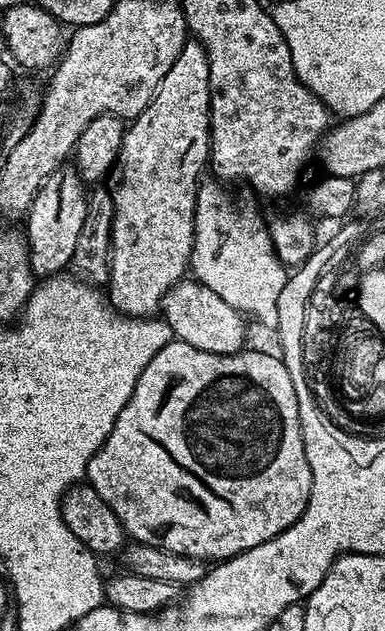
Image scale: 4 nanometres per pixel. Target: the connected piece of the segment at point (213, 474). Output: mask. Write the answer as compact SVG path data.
M172 339L168 345L161 347L161 351L157 351L157 355L153 355L153 359L149 359L149 367L141 371L141 379L137 379L137 387L133 387L129 403L121 407L121 415L117 415L117 423L113 423L113 431L109 431L109 439L105 439L93 459L89 459L85 474L97 495L109 503L113 515L117 515L123 525L124 534L132 542L161 547L165 551L189 555L208 563L218 563L273 540L278 533L301 519L309 503L313 471L309 471L309 459L305 459L305 443L301 439L301 419L297 411L297 391L293 391L293 383L289 379L289 371L285 371L282 357L271 353L258 353L247 347L238 353L217 355Z

